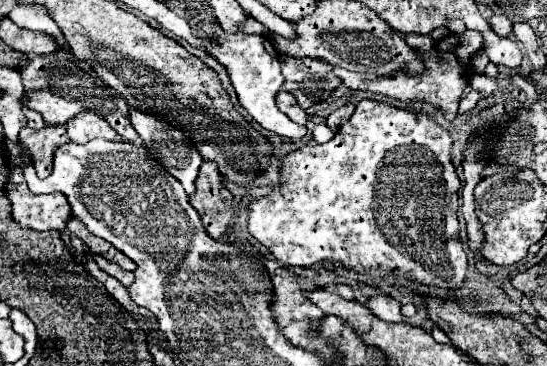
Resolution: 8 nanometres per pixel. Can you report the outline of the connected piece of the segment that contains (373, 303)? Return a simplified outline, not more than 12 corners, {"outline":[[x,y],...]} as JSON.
{"outline":[[383,292],[365,306],[385,322],[401,322],[401,304]]}

